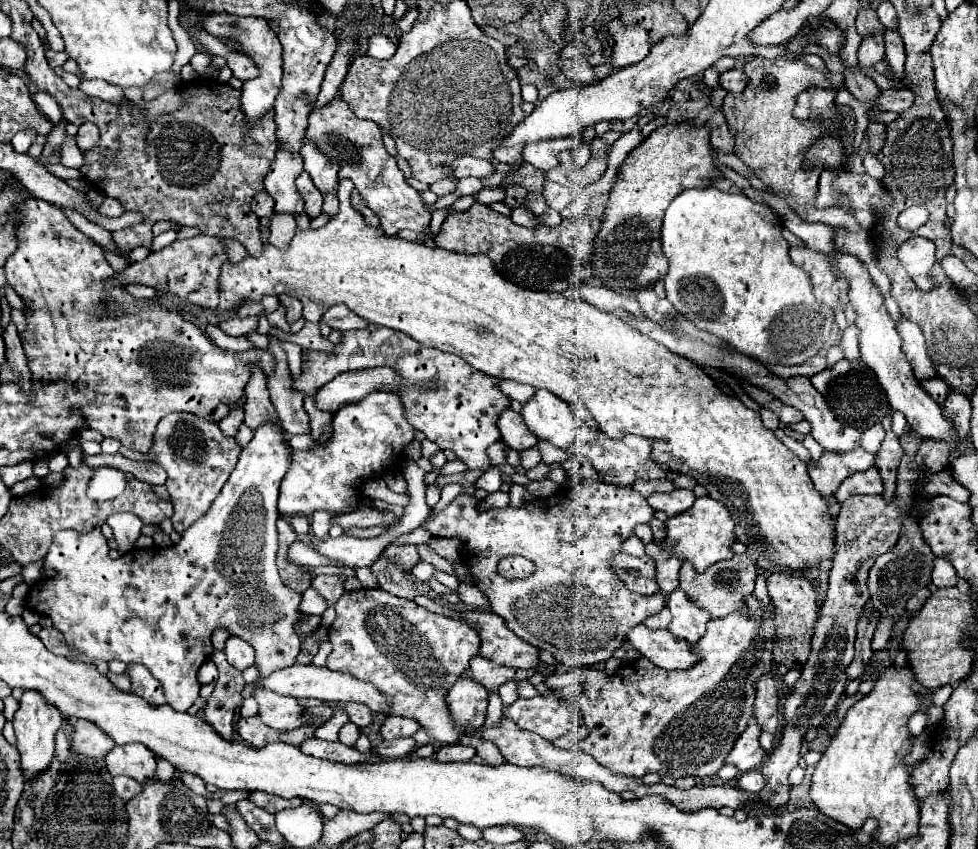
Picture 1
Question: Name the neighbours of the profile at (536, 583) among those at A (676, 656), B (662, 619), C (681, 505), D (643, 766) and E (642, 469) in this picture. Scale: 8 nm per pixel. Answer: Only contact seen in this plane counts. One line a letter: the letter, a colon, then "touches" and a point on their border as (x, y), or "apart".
A: touches (631, 628)
B: touches (653, 614)
C: touches (650, 504)
D: touches (581, 668)
E: touches (616, 485)

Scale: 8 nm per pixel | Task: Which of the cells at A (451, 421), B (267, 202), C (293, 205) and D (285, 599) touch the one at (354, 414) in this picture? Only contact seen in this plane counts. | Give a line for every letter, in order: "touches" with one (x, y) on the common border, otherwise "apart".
A: touches (403, 409)
B: apart
C: apart
D: touches (280, 484)

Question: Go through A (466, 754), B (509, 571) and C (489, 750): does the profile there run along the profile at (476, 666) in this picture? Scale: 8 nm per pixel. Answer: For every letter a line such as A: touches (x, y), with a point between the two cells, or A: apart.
A: apart
B: apart
C: apart

